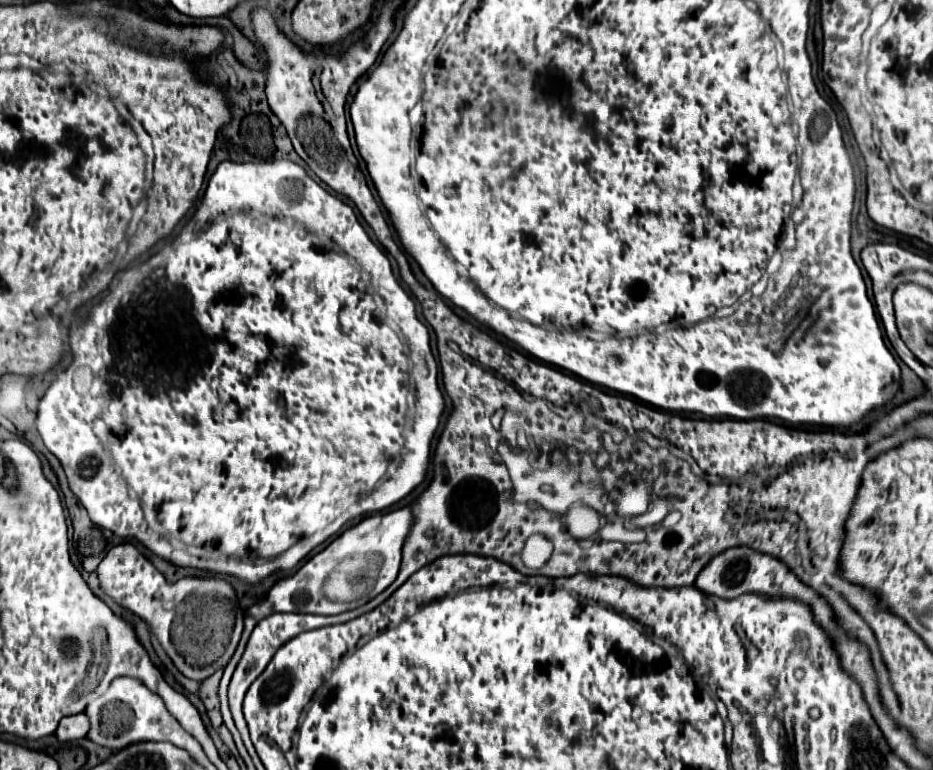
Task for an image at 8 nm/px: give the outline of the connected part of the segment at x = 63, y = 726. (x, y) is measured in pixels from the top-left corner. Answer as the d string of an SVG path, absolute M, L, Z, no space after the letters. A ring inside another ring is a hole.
M81 712L81 714L65 716L59 722L59 728L55 734L61 742L69 742L69 740L77 740L77 738L87 736L87 732L89 732L89 718L85 712Z

